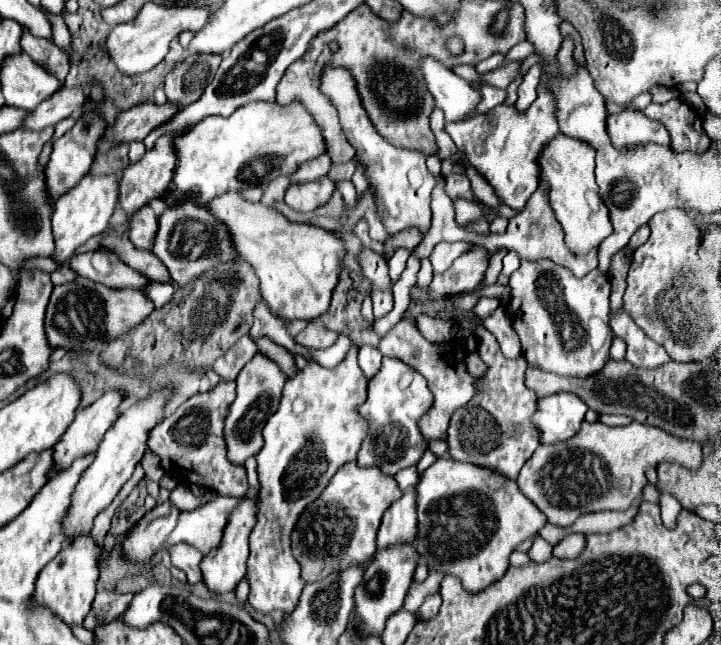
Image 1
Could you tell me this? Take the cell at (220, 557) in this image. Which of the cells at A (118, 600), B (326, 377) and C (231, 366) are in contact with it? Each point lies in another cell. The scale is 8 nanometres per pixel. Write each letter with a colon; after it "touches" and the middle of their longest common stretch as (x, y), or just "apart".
A: apart
B: touches (248, 537)
C: apart

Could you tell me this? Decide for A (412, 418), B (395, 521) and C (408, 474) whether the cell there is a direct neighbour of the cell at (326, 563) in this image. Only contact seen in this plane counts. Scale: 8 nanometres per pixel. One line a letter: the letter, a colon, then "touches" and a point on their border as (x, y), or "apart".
A: touches (375, 466)
B: touches (381, 520)
C: touches (398, 484)

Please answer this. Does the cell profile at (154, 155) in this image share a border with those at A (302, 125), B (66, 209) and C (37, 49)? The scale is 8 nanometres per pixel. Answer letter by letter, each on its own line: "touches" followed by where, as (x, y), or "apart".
A: touches (175, 166)
B: touches (117, 190)
C: apart

